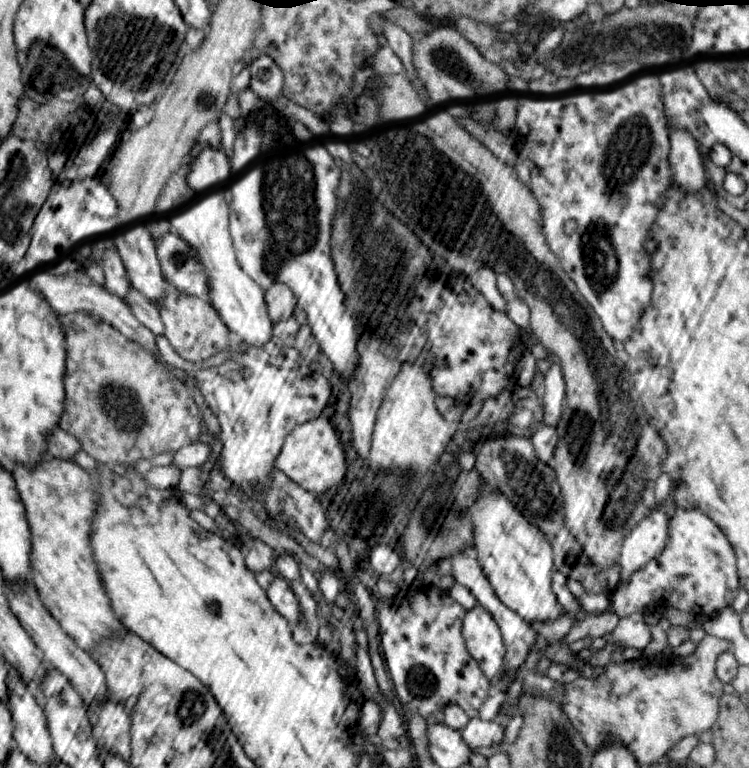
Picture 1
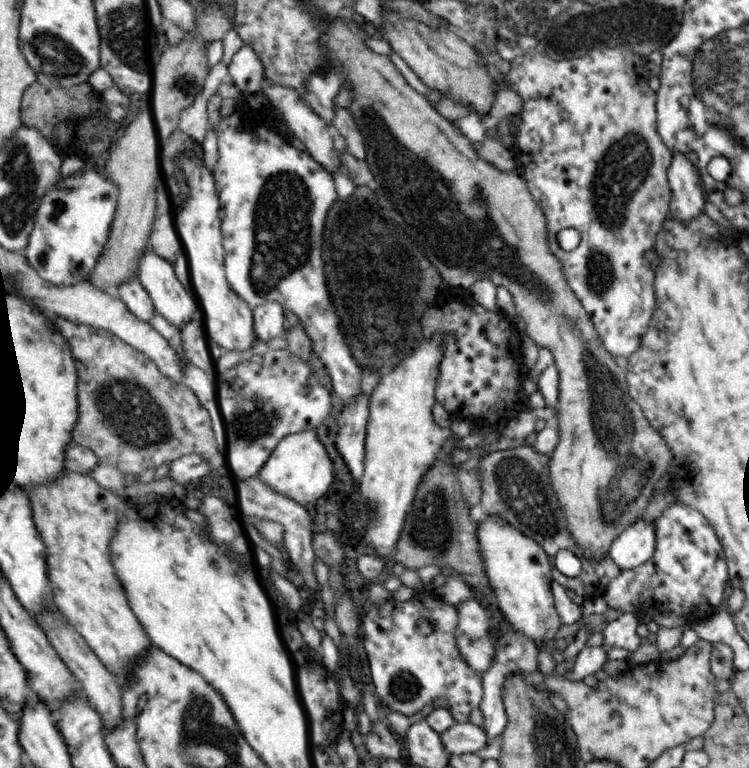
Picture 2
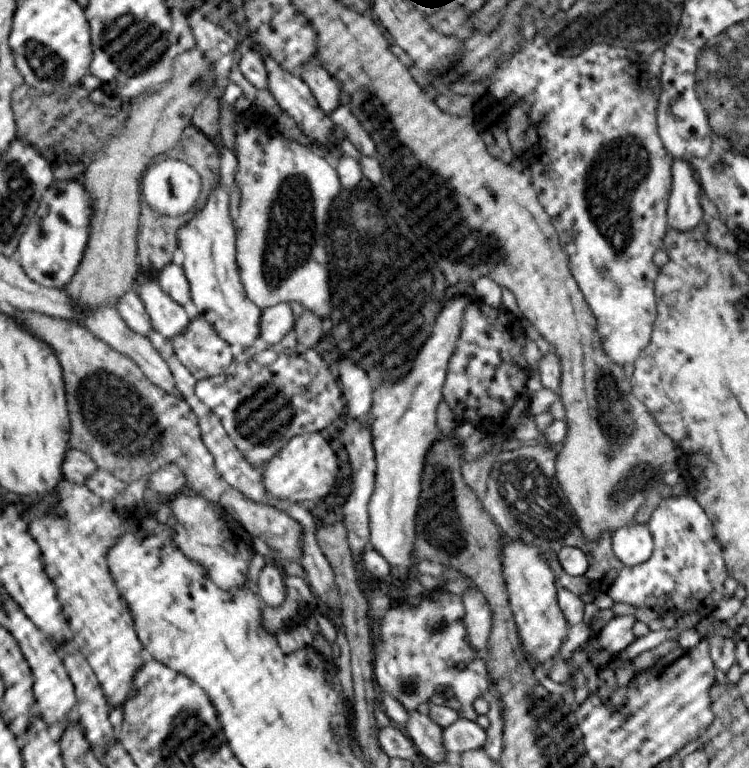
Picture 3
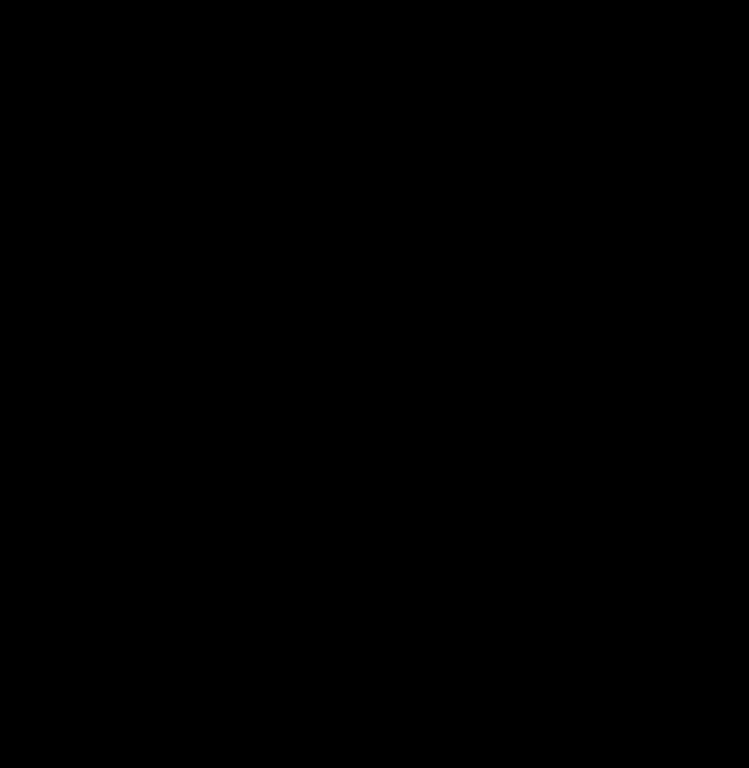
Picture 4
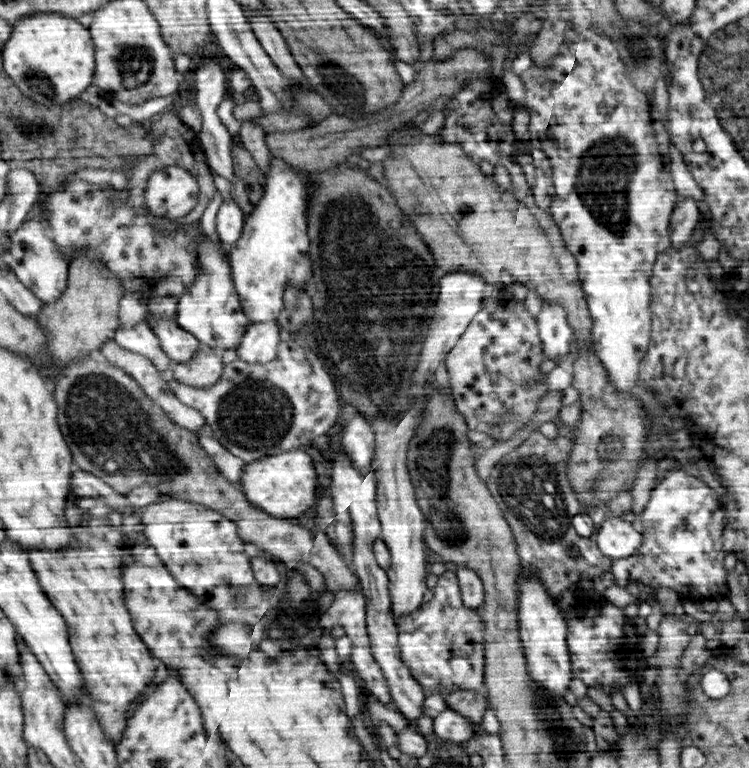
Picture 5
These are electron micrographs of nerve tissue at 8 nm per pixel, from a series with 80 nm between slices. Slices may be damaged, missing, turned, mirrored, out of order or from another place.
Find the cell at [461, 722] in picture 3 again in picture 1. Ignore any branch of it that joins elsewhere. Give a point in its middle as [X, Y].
[476, 734]

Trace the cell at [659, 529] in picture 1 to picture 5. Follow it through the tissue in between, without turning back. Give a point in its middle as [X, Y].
[617, 540]

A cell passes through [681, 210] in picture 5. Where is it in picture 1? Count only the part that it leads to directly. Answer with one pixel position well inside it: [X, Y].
[686, 160]

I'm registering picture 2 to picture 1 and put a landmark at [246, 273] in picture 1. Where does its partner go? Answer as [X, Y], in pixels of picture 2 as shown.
[238, 289]

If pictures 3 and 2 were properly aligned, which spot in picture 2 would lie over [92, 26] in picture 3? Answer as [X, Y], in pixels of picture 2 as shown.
[104, 23]

